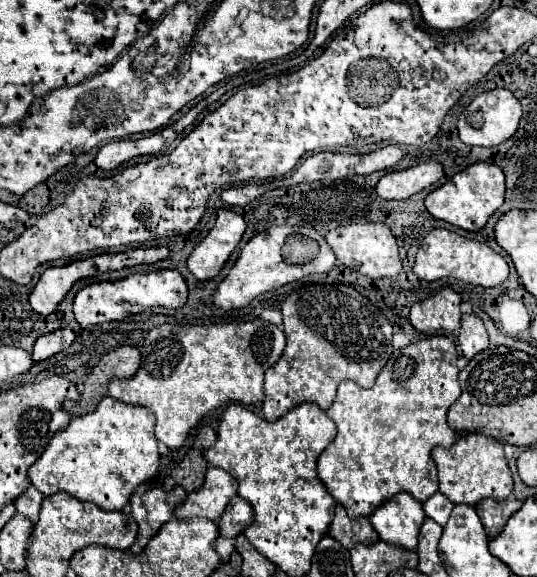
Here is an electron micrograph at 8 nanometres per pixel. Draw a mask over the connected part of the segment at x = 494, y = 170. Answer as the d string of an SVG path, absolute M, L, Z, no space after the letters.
M476 162L466 170L454 174L444 186L430 192L426 198L426 208L438 220L444 220L468 232L478 232L488 222L488 218L502 206L502 202L504 202L502 168L490 162Z

